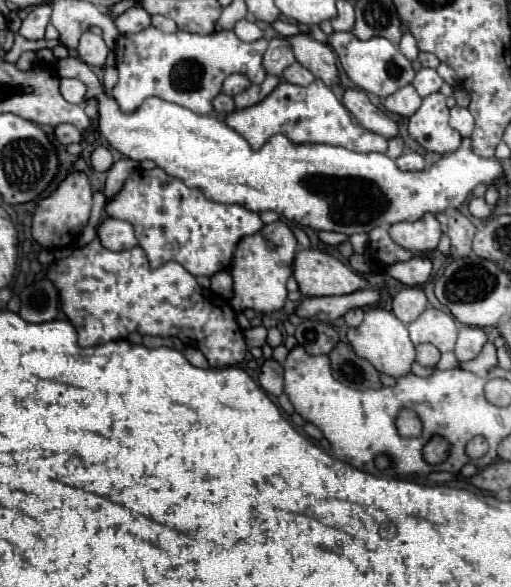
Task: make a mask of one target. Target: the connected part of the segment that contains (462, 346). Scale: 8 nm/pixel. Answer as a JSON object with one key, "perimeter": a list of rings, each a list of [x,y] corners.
{"perimeter":[[[462,326],[460,328],[460,334],[458,334],[458,342],[456,342],[456,348],[454,348],[454,354],[460,362],[466,362],[466,360],[474,360],[480,350],[484,348],[484,344],[488,342],[488,336],[482,328],[476,328],[476,326]]]}

